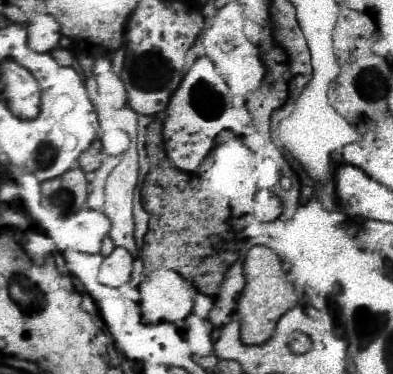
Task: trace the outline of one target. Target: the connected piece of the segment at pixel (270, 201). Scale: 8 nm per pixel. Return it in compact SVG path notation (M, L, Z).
M258 191L256 199L254 199L254 215L260 219L260 221L274 221L280 217L282 213L282 203L280 199L272 193L272 191Z

